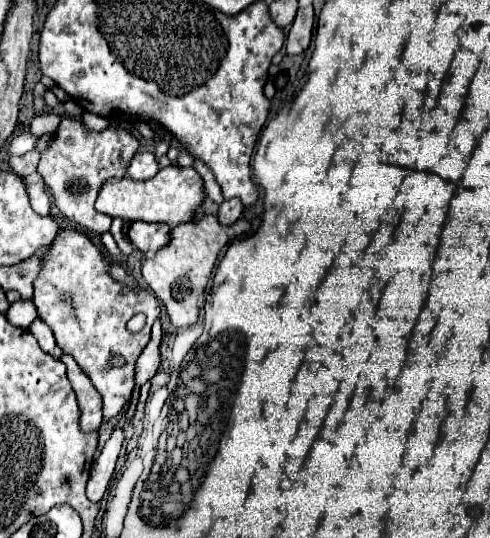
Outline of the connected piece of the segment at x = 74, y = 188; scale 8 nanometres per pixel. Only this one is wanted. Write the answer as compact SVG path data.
M63 117L49 141L49 147L41 153L37 173L43 177L53 203L67 219L89 231L105 233L109 231L113 219L109 215L97 213L95 199L107 179L123 179L127 175L129 163L137 149L139 141L127 129L109 127L105 131L89 131L81 119Z

